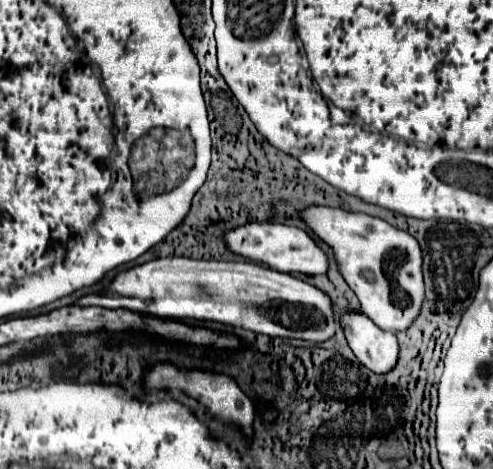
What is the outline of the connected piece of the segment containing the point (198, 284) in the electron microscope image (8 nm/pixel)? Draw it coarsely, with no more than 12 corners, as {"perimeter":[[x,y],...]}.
{"perimeter":[[154,259],[78,305],[324,343],[330,295],[256,263]]}

